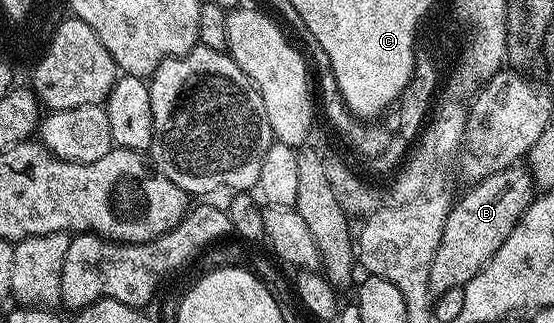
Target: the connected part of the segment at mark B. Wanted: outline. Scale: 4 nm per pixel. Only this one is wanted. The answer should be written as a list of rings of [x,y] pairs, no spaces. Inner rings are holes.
[[[516,164],[493,172],[488,178],[478,179],[472,186],[475,186],[472,190],[461,194],[455,205],[451,207],[448,219],[445,220],[441,242],[435,252],[430,270],[430,290],[435,296],[444,294],[449,288],[464,287],[469,280],[473,280],[473,276],[477,276],[477,272],[481,272],[481,268],[485,268],[485,264],[489,264],[489,260],[495,255],[497,248],[501,248],[501,244],[505,244],[505,240],[509,240],[509,232],[513,232],[513,228],[521,220],[521,216],[537,196],[537,187],[531,178],[531,171],[523,164]]]

